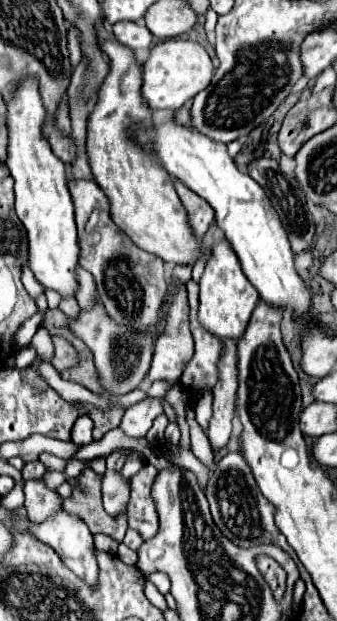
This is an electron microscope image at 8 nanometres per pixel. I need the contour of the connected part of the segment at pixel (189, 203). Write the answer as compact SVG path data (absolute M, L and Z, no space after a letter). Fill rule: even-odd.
M175 181L175 189L177 189L177 195L179 195L183 207L187 209L193 235L203 237L207 233L209 225L215 221L215 213L211 209L211 205L207 201L203 201L201 197L197 197L189 187L181 185L181 181Z

